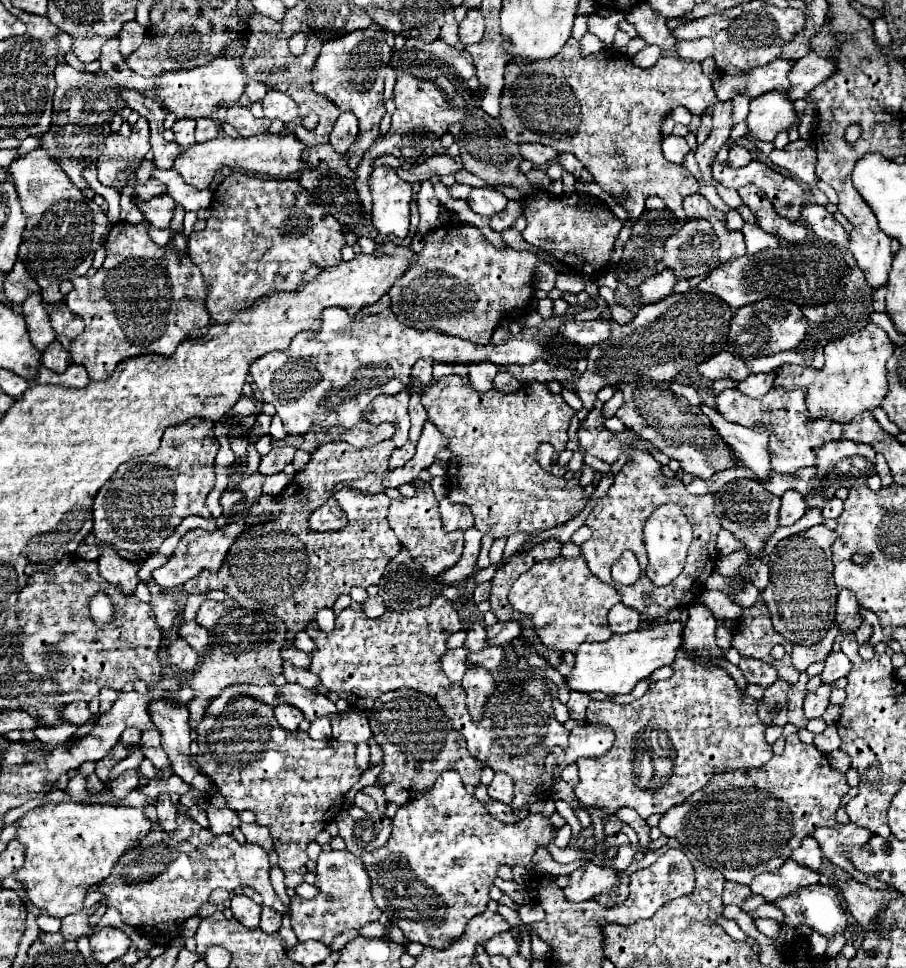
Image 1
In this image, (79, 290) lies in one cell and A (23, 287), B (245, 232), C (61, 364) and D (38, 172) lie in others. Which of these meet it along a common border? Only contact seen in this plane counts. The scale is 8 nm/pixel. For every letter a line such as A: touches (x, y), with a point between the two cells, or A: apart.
A: apart
B: touches (204, 282)
C: touches (70, 357)
D: touches (107, 236)

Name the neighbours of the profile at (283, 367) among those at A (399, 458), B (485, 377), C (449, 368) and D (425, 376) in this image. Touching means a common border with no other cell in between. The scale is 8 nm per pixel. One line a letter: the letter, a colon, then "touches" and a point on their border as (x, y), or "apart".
A: apart
B: touches (485, 358)
C: touches (452, 361)
D: touches (416, 361)

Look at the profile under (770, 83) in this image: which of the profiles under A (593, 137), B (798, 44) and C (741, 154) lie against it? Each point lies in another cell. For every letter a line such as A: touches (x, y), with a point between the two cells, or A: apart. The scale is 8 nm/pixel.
A: touches (714, 90)
B: touches (786, 59)
C: apart

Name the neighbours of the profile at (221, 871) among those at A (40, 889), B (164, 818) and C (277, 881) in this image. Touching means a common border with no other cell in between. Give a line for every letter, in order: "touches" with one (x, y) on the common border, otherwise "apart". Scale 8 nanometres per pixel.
A: touches (145, 836)
B: touches (168, 831)
C: touches (274, 889)

